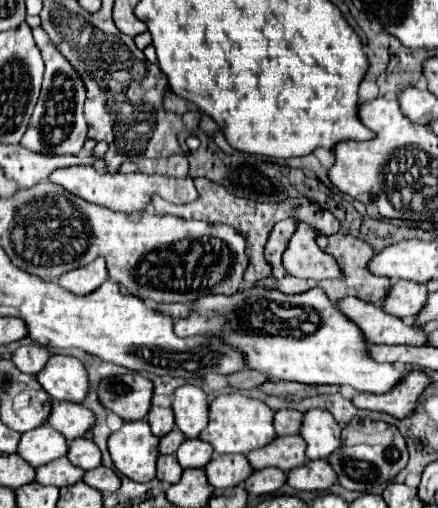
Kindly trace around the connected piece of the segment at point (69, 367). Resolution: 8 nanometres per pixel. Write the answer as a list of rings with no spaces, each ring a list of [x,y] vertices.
[[[52,355],[46,369],[38,373],[38,381],[56,401],[84,403],[90,391],[90,379],[84,363],[68,355]]]

